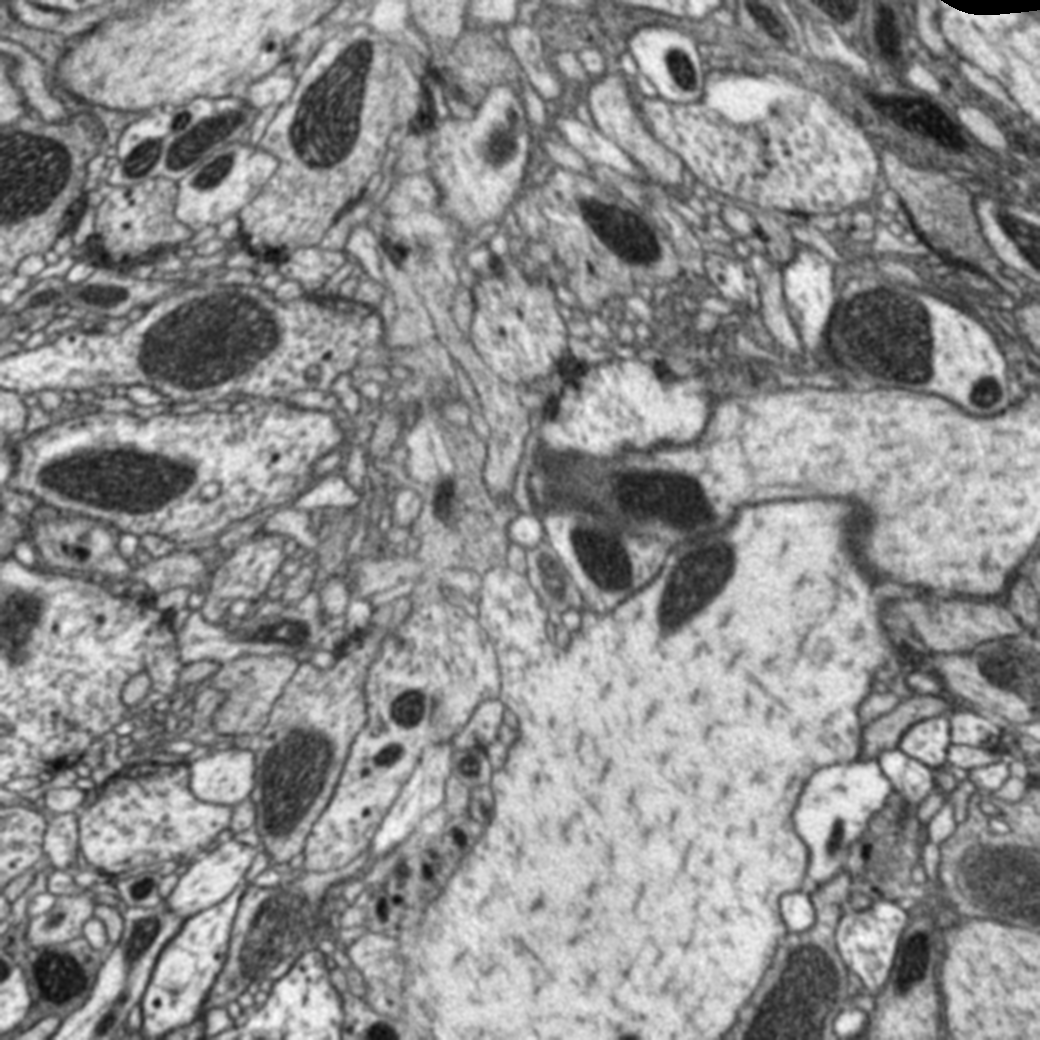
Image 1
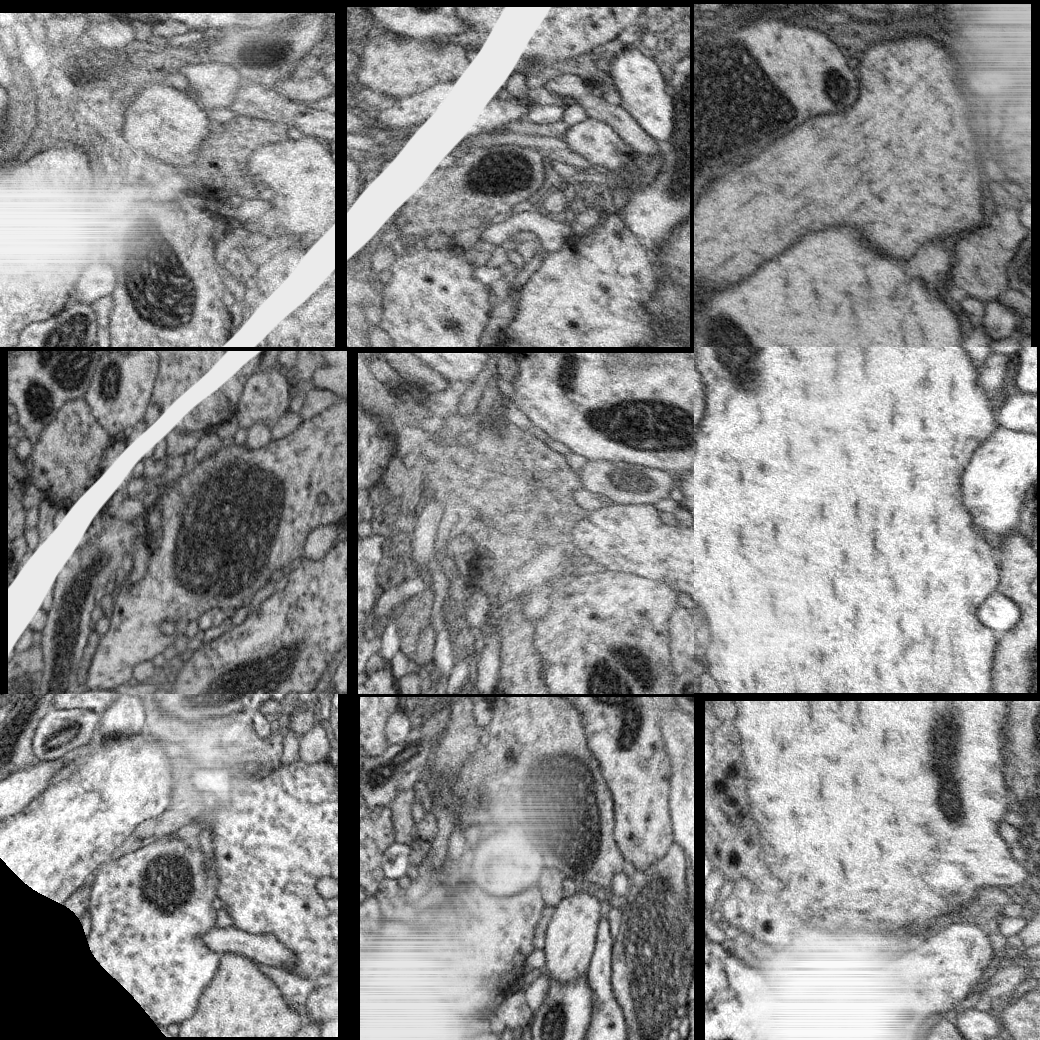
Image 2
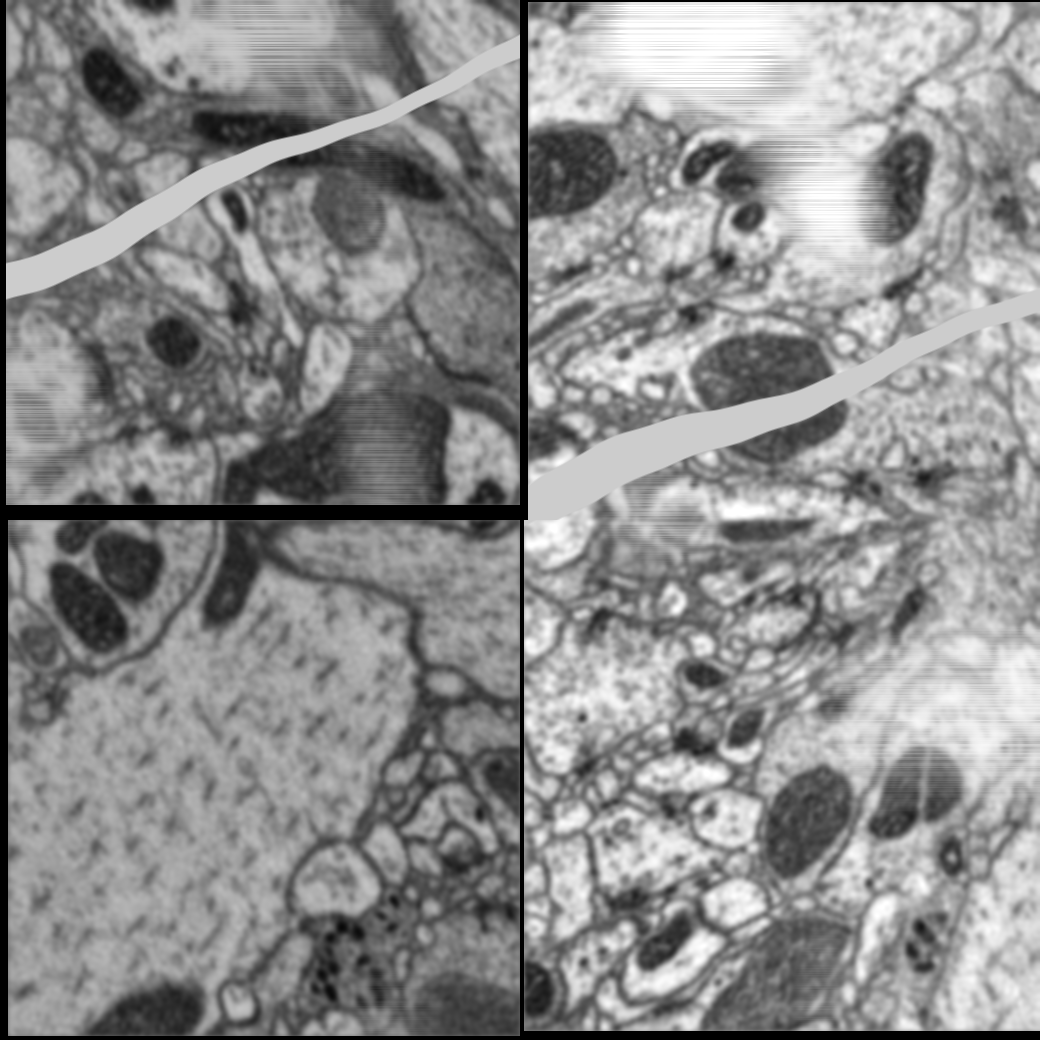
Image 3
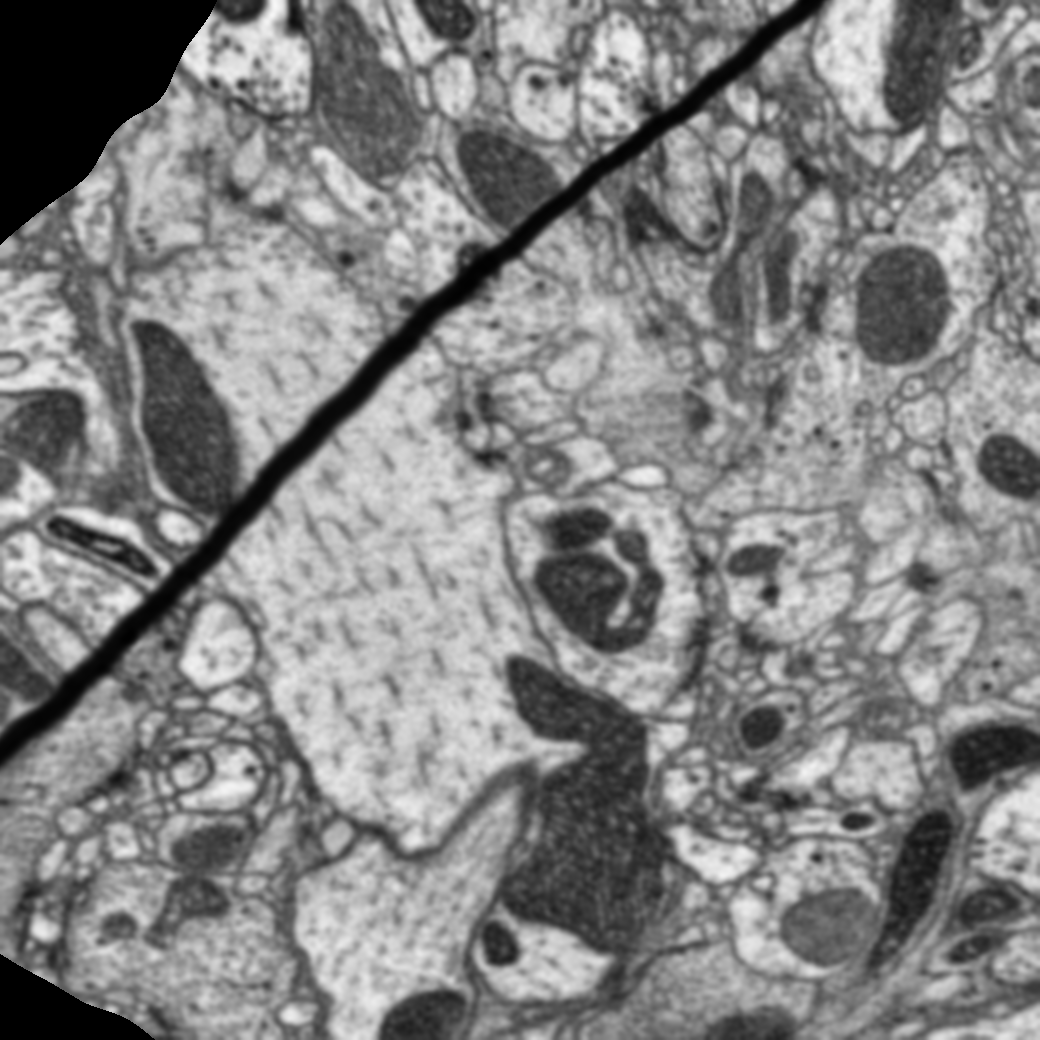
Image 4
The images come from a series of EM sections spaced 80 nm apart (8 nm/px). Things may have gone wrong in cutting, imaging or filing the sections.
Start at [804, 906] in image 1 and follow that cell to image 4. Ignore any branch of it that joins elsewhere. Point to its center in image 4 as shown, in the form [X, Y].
[172, 530]

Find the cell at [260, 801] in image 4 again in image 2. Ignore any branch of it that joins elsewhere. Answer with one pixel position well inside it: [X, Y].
[1001, 320]

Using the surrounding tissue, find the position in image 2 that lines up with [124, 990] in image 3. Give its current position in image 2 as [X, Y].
[899, 676]

